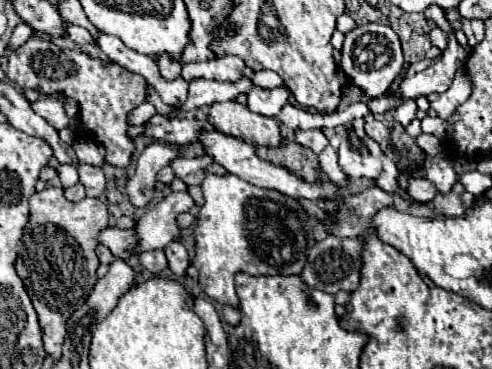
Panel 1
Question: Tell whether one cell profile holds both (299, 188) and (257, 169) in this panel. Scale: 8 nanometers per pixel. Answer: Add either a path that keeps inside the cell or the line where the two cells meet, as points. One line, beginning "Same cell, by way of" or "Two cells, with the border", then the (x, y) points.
Same cell, by way of (279, 183)

